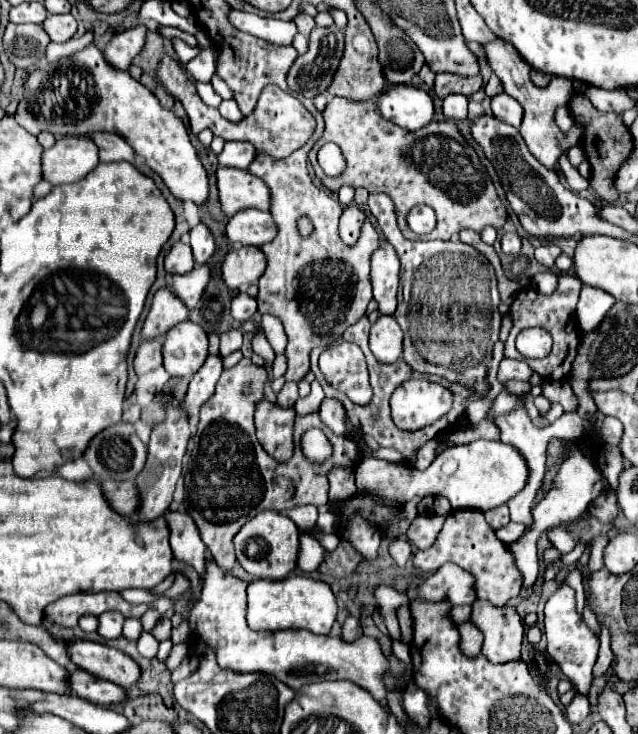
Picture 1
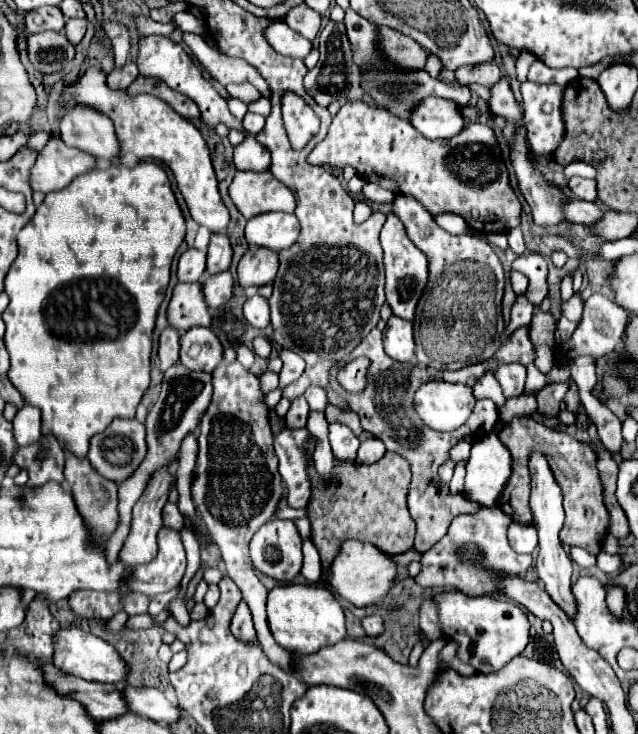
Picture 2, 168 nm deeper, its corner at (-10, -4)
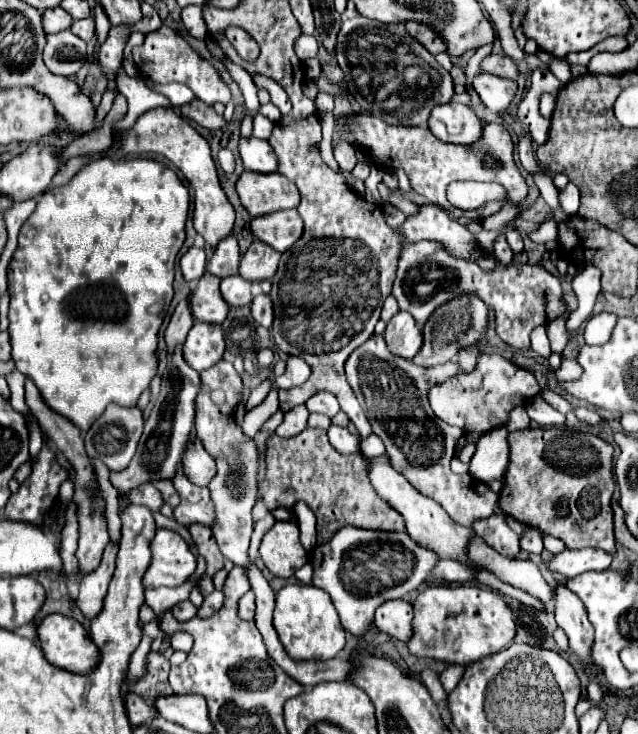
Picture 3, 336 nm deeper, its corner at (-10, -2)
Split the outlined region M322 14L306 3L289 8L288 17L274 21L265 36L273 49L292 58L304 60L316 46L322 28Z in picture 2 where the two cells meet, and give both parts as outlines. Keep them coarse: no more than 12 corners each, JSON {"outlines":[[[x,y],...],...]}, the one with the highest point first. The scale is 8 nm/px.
{"outlines":[[[306,3],[289,8],[284,22],[317,41],[322,14]],[[283,19],[267,27],[273,49],[302,60],[315,42],[291,30]]]}

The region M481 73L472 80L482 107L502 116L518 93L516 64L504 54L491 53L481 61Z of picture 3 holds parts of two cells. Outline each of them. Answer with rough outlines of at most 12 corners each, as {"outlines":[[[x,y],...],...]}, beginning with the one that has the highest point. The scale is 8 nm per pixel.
{"outlines":[[[504,54],[481,61],[481,73],[516,80],[518,68]],[[486,73],[472,87],[482,107],[502,116],[518,93],[515,80]]]}

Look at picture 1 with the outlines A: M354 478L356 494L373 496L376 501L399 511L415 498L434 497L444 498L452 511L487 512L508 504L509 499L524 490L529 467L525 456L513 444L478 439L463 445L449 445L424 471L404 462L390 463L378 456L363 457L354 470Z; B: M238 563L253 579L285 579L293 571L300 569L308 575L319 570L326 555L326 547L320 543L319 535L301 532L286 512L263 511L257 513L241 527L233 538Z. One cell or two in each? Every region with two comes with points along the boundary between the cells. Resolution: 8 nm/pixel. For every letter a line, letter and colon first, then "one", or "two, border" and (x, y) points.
A: one
B: two, border (302, 532), (299, 536), (299, 554), (296, 558), (297, 567)

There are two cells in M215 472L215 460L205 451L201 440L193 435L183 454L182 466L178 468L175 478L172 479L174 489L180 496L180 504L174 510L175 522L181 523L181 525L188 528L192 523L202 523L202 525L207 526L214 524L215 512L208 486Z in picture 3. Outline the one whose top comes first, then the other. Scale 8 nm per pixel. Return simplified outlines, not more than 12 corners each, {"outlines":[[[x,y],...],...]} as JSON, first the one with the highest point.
{"outlines":[[[195,435],[181,468],[190,483],[209,486],[215,460]],[[181,467],[172,483],[180,496],[175,522],[212,526],[208,486],[190,483]]]}

